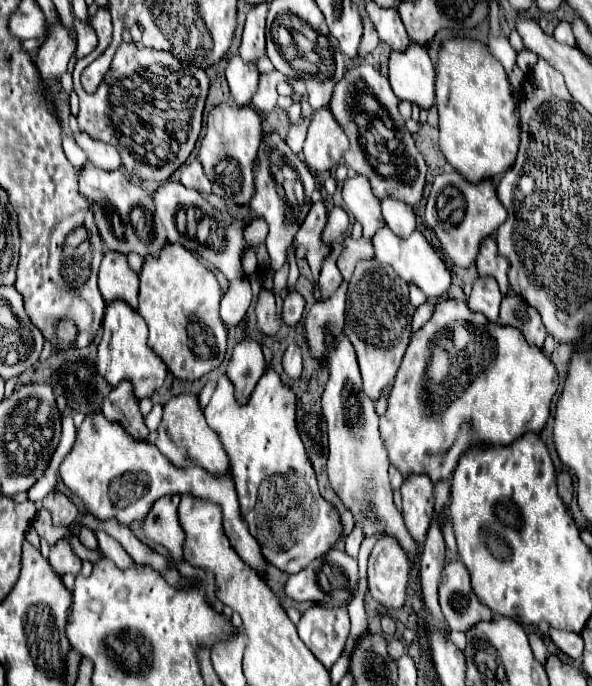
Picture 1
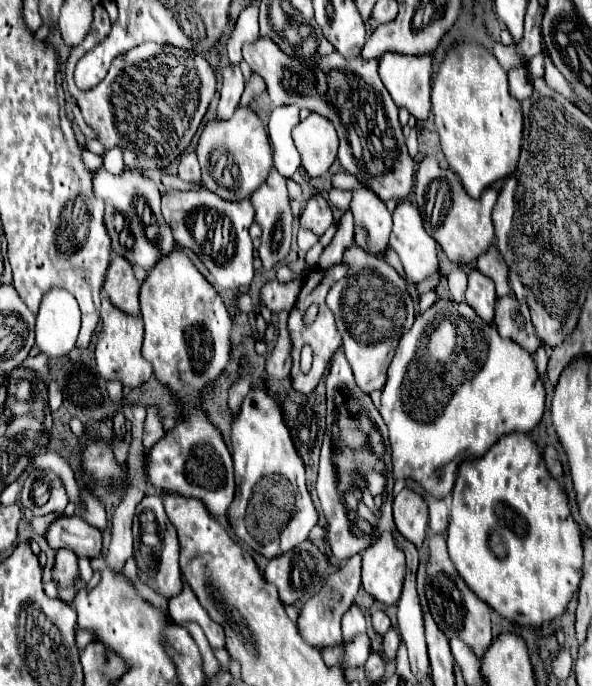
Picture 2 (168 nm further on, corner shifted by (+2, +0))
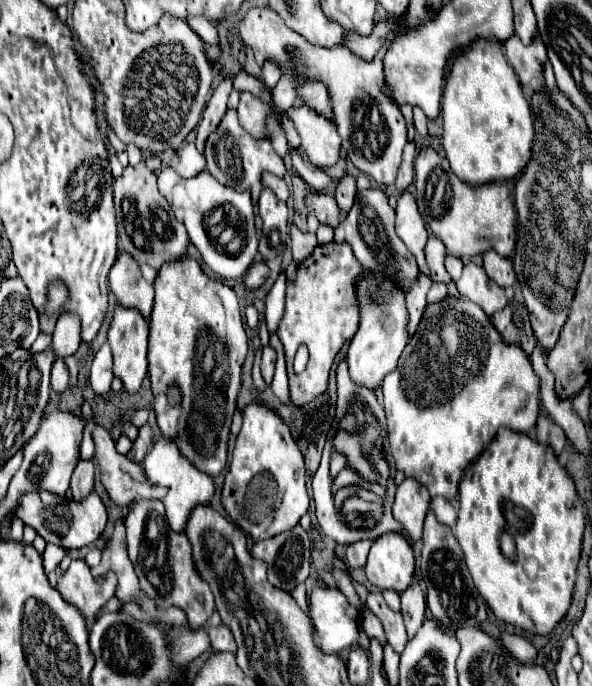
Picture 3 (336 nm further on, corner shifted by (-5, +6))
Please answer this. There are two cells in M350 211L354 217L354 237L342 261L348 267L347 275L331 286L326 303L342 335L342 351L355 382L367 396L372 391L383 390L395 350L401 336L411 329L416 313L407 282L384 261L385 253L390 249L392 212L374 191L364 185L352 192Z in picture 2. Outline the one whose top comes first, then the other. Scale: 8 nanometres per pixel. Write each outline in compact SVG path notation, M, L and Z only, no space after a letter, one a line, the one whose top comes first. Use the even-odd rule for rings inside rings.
M363 185L352 192L350 211L354 217L352 246L362 248L363 251L370 252L370 255L384 258L385 253L390 249L388 240L390 240L393 225L392 212L387 210L385 202L381 201L374 191Z
M351 246L345 250L342 262L348 267L347 275L331 286L326 303L342 335L342 351L355 382L367 396L372 391L383 390L387 382L388 367L401 336L411 329L416 319L414 301L407 291L407 282L384 258Z

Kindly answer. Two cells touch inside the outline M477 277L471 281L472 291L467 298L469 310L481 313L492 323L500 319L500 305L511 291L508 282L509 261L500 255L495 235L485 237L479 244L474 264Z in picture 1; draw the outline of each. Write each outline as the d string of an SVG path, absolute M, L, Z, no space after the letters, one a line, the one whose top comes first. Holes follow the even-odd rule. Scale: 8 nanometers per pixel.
M495 235L485 237L479 244L479 252L474 264L477 276L494 277L498 283L502 295L507 296L511 291L508 282L509 261L500 255Z
M477 276L475 279L477 281L471 281L473 290L466 301L469 310L485 315L492 323L498 322L504 295L499 290L496 279L491 276Z

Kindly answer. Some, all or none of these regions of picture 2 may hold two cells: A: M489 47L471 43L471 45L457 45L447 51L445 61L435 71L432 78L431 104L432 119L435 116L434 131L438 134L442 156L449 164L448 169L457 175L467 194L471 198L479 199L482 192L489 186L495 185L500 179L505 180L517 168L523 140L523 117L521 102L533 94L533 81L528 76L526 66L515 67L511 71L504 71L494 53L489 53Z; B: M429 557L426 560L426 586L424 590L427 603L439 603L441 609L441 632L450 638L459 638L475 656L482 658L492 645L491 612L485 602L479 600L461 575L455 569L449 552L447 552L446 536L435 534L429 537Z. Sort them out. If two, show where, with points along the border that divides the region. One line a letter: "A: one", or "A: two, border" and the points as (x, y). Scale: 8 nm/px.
A: two, border (507, 72), (506, 80), (509, 92), (519, 103)
B: one

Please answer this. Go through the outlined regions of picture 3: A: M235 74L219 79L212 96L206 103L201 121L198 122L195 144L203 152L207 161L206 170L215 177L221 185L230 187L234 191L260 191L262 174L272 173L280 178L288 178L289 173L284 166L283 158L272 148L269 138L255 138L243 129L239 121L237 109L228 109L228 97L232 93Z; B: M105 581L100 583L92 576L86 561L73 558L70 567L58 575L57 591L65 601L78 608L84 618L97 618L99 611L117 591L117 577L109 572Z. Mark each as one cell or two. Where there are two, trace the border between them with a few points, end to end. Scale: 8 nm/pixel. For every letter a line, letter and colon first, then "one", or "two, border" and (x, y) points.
A: two, border (229, 110), (205, 139), (203, 151)
B: one

